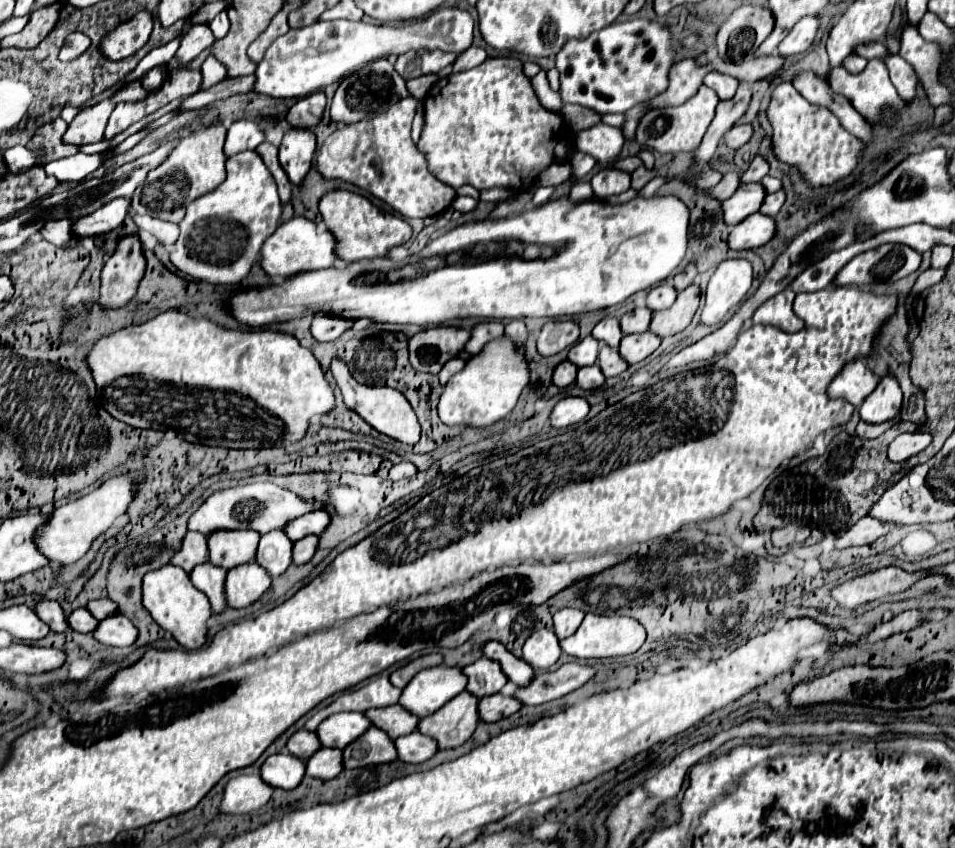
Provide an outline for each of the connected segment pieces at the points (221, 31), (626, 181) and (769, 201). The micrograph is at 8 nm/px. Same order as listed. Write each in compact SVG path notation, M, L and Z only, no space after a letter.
M226 10L220 12L220 14L218 14L208 26L210 26L210 30L214 32L216 38L224 38L226 32L228 32L228 28L230 28L230 22L228 22L228 14L226 14Z
M616 168L600 170L598 174L592 176L592 190L594 190L594 196L600 200L606 200L614 194L622 194L628 188L630 188L630 174L620 172Z
M778 190L778 192L768 194L768 196L764 198L764 204L762 204L762 208L760 208L758 212L760 212L760 214L766 214L766 216L774 216L774 214L782 208L782 204L784 204L784 192Z

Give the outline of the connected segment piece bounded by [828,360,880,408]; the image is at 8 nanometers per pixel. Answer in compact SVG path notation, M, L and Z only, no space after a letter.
M856 360L856 362L848 364L834 378L834 382L828 386L828 394L832 398L844 398L858 408L862 404L862 400L872 394L872 390L878 386L878 382L880 382L880 378L874 376L864 366L864 362Z

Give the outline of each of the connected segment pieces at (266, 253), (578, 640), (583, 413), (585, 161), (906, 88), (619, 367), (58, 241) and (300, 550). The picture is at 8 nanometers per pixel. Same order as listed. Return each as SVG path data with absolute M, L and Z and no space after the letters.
M290 218L282 222L268 240L264 240L260 250L260 266L270 278L288 278L300 270L330 268L336 262L334 254L336 240L328 230L318 230L318 226L308 218Z
M586 614L580 628L566 640L560 642L564 654L574 658L612 658L634 654L646 640L646 630L640 622L626 616L598 616Z
M566 396L562 398L554 410L552 410L552 416L550 416L550 422L554 428L562 430L562 428L568 428L572 424L578 424L582 422L586 416L588 416L588 402L584 398L578 398L578 396Z
M578 152L578 154L572 158L572 168L574 168L574 172L572 172L570 182L584 178L584 176L586 176L586 174L588 174L588 172L594 168L594 164L596 164L596 160L594 160L590 154Z
M898 54L890 56L886 66L890 70L890 80L892 80L894 88L898 88L898 94L902 96L902 100L910 102L916 96L916 86L918 86L918 76L916 76L914 68Z
M606 344L600 348L600 356L598 356L598 366L602 368L602 374L606 378L610 376L618 376L620 372L624 372L628 368L626 360L618 354L618 350L608 348Z
M60 218L60 220L48 220L44 222L44 228L40 230L38 238L52 242L54 246L60 248L70 248L78 244L78 238L70 232L70 220L68 218Z
M306 536L294 544L294 564L306 564L312 560L314 552L318 548L316 536Z

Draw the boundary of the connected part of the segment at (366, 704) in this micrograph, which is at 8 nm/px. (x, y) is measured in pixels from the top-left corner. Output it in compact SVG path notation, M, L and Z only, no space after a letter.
M374 676L370 678L362 688L358 690L346 690L342 692L330 706L318 710L308 722L306 722L306 730L316 730L316 726L326 720L328 716L336 714L336 712L364 712L368 708L382 708L398 704L402 690L394 688L388 680L388 676Z

